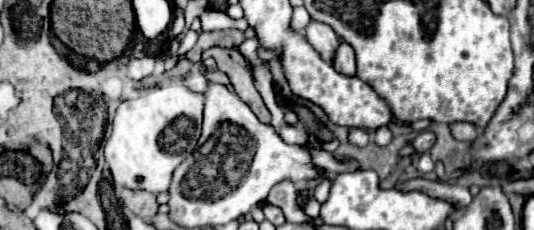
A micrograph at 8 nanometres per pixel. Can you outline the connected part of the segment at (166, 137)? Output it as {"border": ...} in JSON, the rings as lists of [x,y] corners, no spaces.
{"border":[[[156,88],[118,106],[112,122],[112,134],[104,146],[104,158],[116,186],[154,194],[164,192],[170,188],[170,178],[176,166],[196,148],[204,96],[194,94],[188,88],[174,90],[176,96],[170,94],[170,88]]]}

